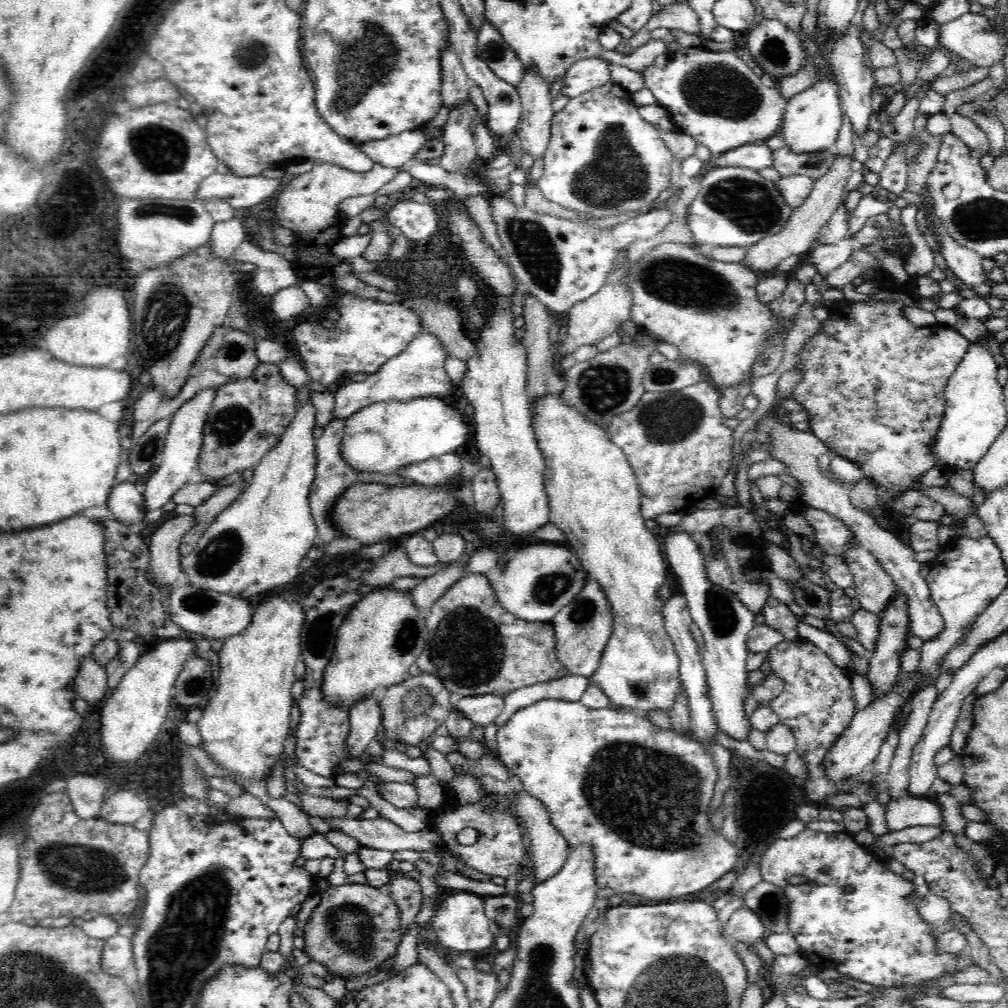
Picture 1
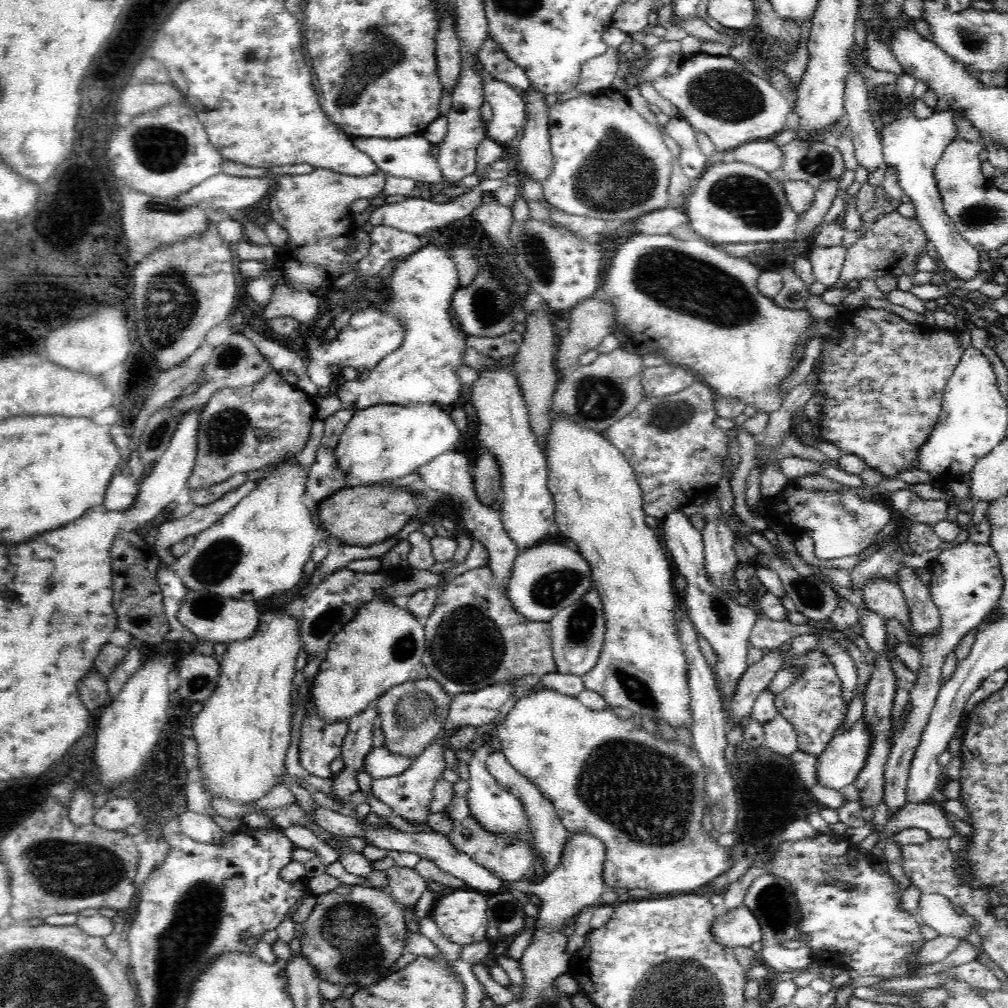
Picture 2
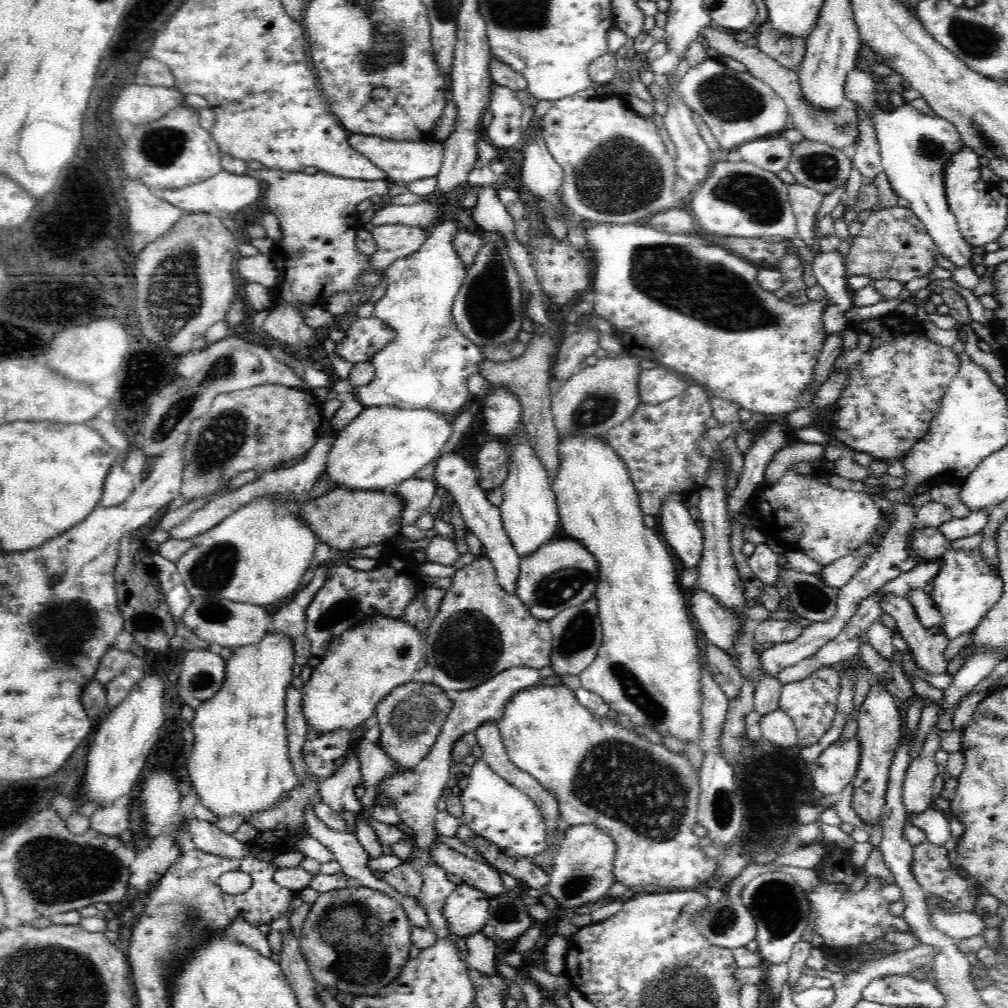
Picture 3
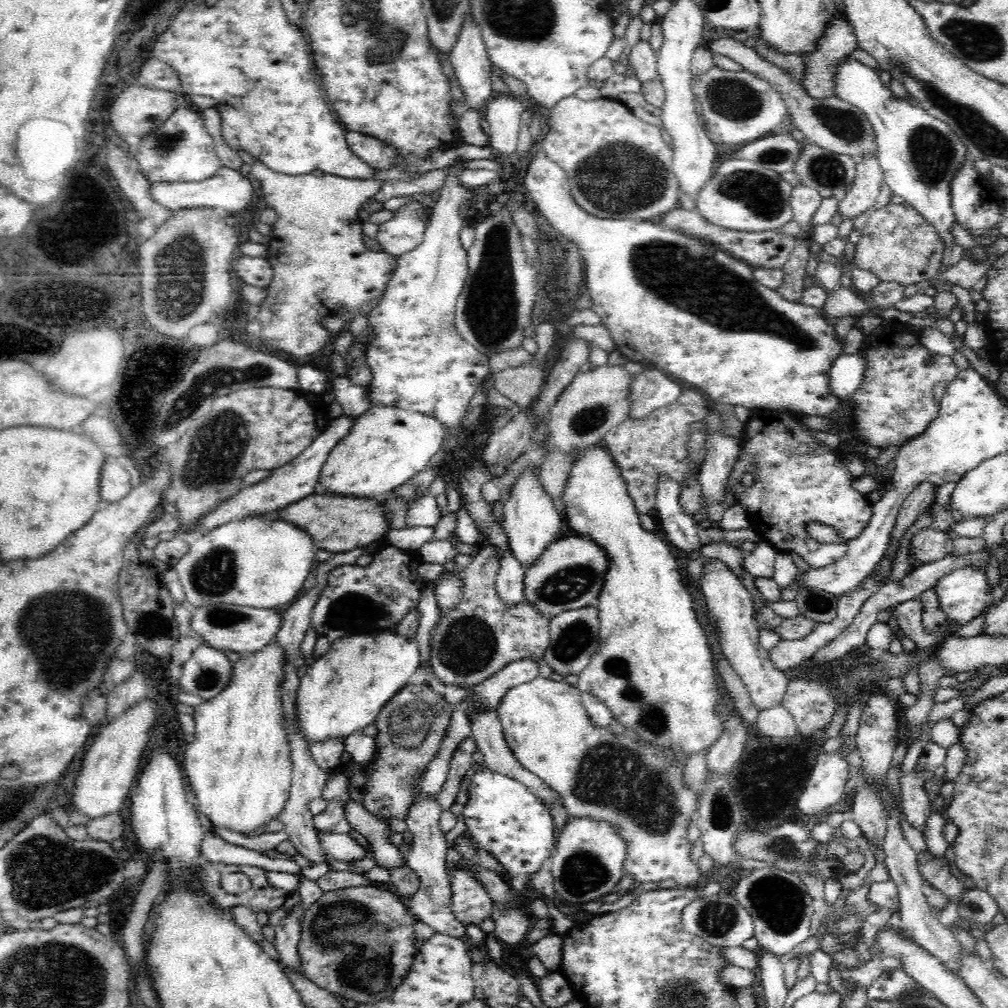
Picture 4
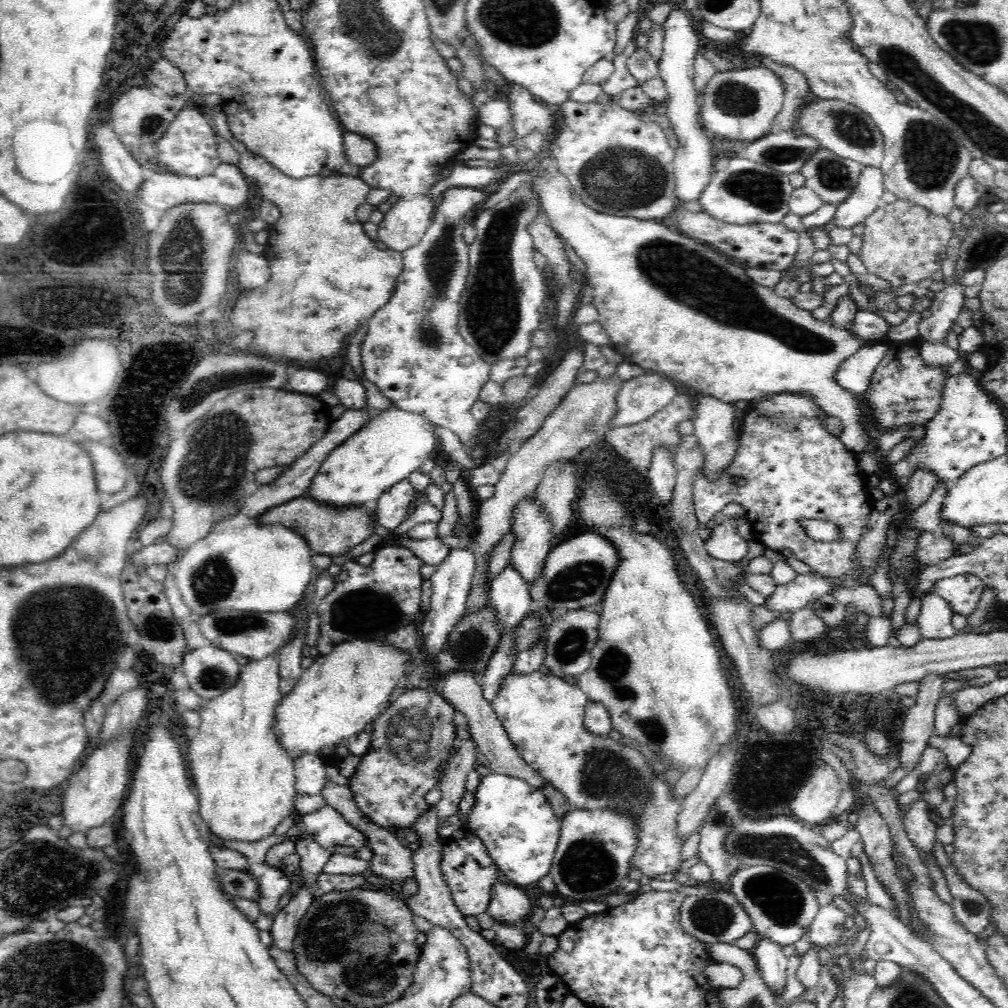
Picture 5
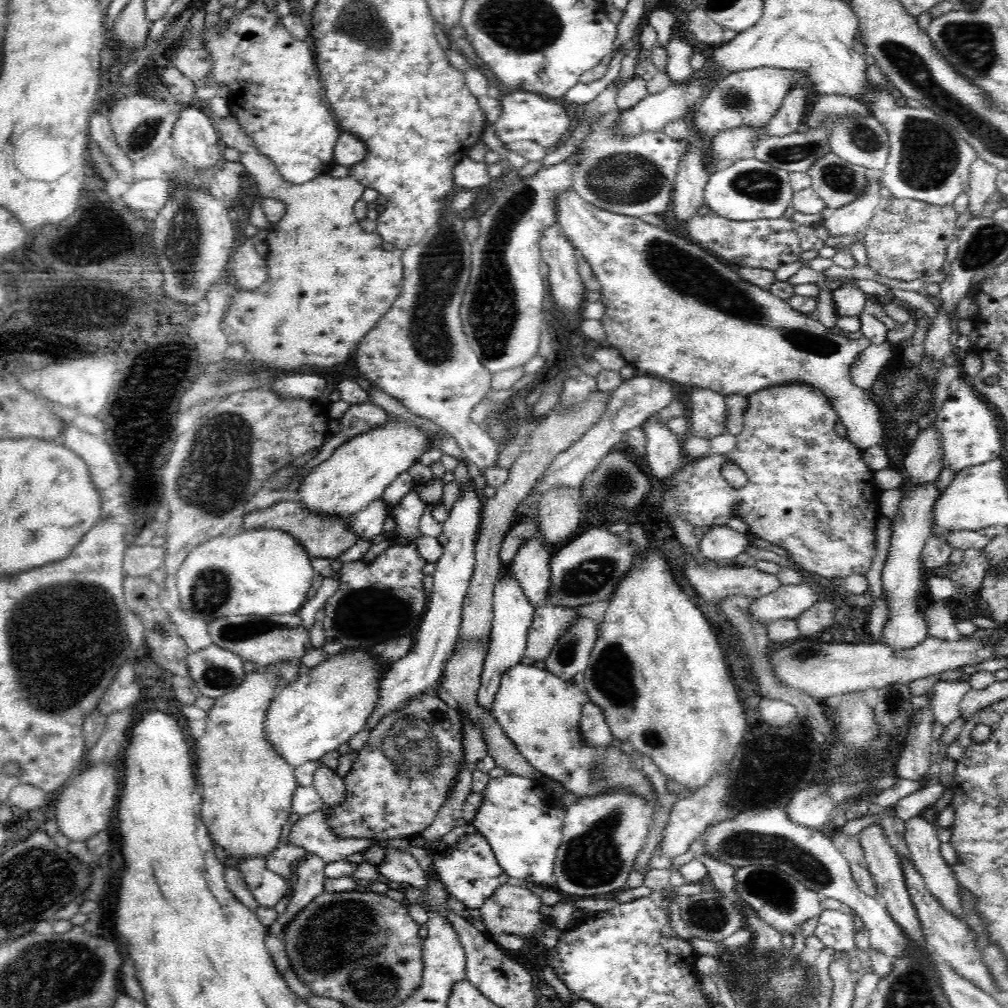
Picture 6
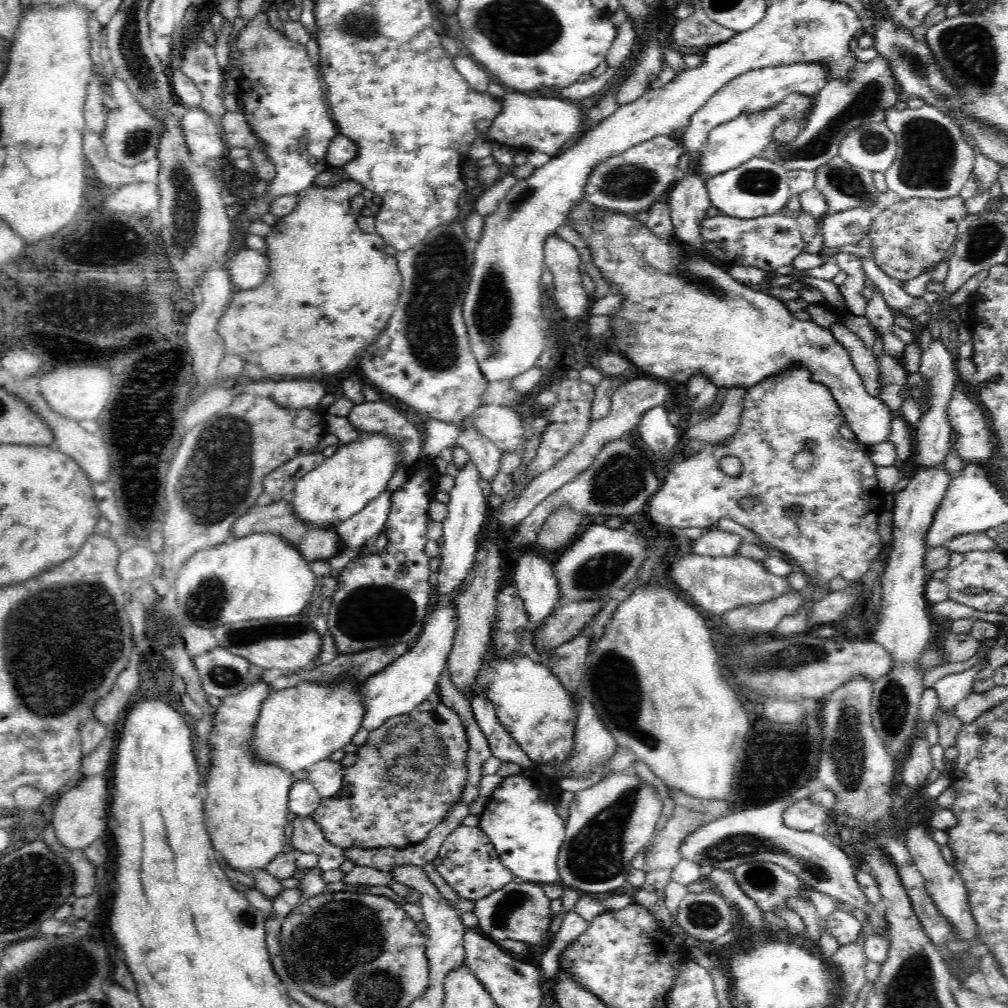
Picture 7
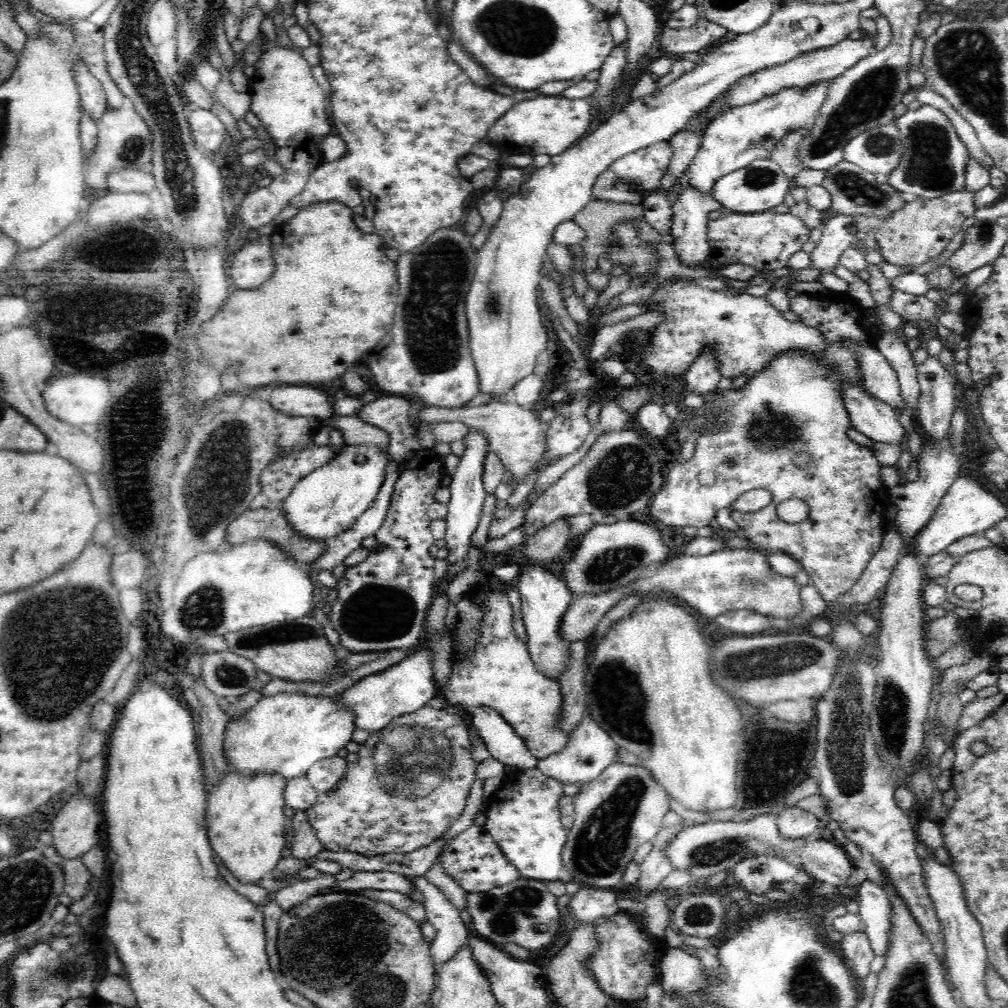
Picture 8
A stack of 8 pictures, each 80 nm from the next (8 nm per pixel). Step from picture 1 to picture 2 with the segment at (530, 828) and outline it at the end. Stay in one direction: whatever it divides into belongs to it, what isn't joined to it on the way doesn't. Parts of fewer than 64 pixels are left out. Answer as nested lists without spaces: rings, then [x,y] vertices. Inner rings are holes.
[[[502,749],[490,751],[486,761],[486,767],[488,771],[496,777],[498,782],[508,786],[509,791],[514,794],[514,797],[518,797],[524,805],[524,811],[526,811],[526,817],[528,817],[528,826],[532,827],[532,833],[534,833],[534,850],[539,852],[540,864],[545,867],[544,872],[554,872],[555,866],[558,866],[564,845],[567,838],[571,835],[568,830],[564,828],[564,824],[560,821],[560,817],[556,815],[556,809],[552,805],[552,801],[544,797],[544,794],[538,792],[538,787],[528,779],[521,775],[510,765],[508,759],[502,753]]]

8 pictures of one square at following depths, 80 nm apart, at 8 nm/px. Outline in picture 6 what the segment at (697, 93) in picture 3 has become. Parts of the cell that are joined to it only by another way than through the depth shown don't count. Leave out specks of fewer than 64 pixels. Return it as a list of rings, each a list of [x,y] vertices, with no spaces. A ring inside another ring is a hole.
[[[768,66],[732,72],[711,84],[706,95],[698,103],[691,124],[701,138],[708,134],[713,135],[719,130],[733,129],[742,125],[764,130],[794,86],[801,86],[810,91],[812,81],[808,73]]]

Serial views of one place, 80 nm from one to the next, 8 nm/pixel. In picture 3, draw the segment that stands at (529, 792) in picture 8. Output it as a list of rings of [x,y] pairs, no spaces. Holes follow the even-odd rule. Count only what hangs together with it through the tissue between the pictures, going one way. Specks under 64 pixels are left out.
[[[483,758],[471,760],[470,764],[469,782],[460,794],[465,825],[473,830],[475,836],[499,846],[509,858],[535,860],[538,854],[548,849],[546,821],[538,805],[522,789],[496,774]]]

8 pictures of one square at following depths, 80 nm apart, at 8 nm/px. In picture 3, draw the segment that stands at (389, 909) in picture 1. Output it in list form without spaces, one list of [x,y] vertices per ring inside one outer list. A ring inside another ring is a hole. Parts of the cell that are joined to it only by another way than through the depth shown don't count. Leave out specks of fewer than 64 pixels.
[[[355,885],[341,890],[330,890],[320,895],[303,922],[299,948],[317,984],[340,992],[350,992],[354,997],[376,996],[402,974],[413,946],[412,932],[413,926],[405,909],[388,893]]]

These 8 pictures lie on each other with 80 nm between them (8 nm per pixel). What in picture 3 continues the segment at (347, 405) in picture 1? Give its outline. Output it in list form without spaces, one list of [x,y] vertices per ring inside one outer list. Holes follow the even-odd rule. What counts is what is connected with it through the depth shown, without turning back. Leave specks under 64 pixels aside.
[[[452,216],[440,217],[416,252],[399,258],[385,270],[387,289],[384,296],[375,302],[373,316],[393,328],[395,337],[373,356],[371,363],[375,375],[372,381],[355,387],[358,401],[365,408],[394,406],[405,410],[428,409],[450,421],[465,410],[470,396],[468,378],[480,373],[480,364],[485,356],[480,347],[458,330],[453,319],[453,302],[467,275],[466,265],[454,248],[457,232],[458,224]]]

